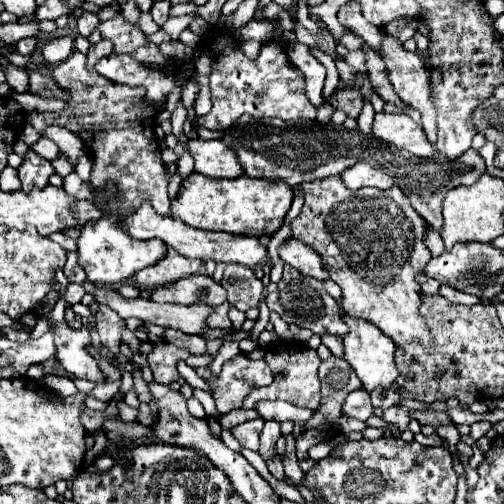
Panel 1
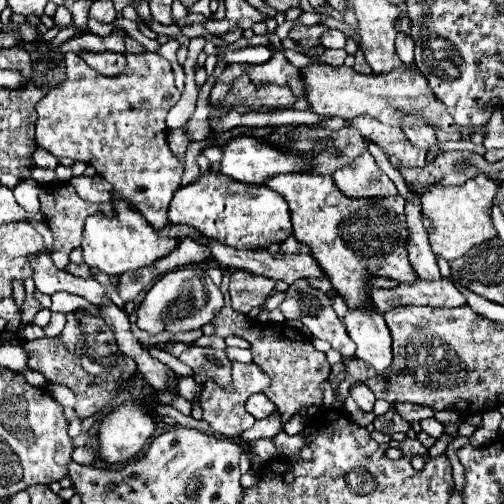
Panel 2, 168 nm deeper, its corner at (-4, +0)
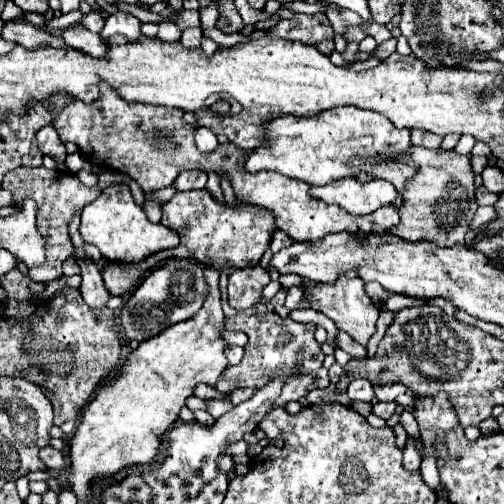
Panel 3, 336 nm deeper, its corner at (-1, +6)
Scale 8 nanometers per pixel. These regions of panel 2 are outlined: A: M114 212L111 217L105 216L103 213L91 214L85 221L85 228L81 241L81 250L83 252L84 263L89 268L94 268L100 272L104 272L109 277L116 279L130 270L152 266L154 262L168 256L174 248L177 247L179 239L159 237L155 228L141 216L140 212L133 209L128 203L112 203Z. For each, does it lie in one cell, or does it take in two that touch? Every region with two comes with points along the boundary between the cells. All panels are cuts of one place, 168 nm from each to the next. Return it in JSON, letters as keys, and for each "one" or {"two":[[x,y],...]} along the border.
{"A":"one"}

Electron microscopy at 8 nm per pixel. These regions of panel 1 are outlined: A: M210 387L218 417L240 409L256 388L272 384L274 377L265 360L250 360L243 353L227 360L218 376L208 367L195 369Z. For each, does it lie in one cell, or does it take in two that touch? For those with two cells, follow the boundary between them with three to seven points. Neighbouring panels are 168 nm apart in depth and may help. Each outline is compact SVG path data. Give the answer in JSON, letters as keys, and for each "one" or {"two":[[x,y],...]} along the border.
{"A":"one"}

